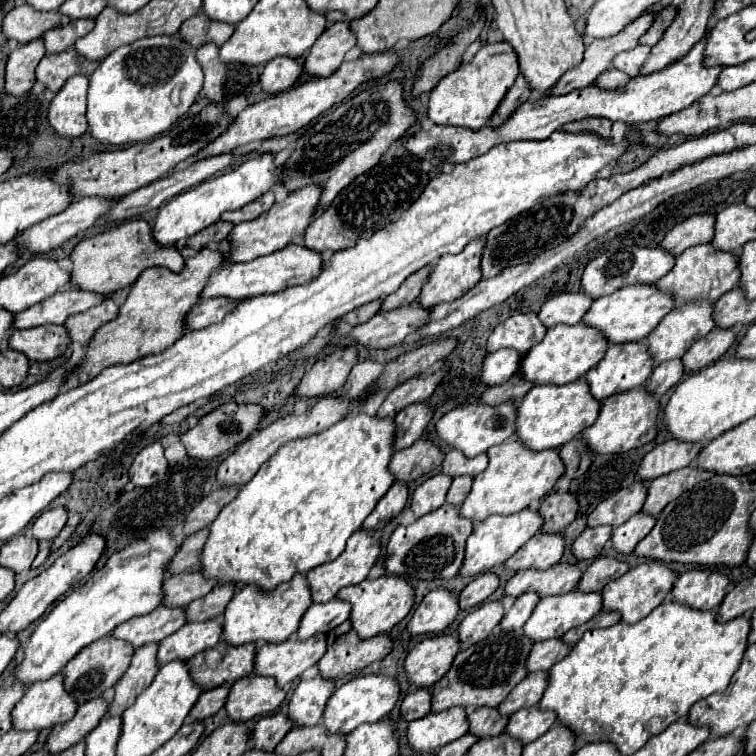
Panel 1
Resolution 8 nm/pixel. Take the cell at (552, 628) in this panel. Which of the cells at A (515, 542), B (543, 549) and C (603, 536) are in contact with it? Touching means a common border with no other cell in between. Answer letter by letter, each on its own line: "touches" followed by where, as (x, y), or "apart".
A: apart
B: apart
C: apart

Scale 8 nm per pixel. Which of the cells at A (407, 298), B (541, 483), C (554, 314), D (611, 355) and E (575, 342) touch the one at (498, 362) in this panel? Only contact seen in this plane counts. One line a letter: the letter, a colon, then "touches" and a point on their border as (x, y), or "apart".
A: apart
B: apart
C: apart
D: apart
E: touches (519, 364)

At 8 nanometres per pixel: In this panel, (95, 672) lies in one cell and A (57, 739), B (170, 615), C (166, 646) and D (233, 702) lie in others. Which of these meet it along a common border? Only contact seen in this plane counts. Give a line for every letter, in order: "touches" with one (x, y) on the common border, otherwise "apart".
A: touches (89, 700)
B: touches (123, 641)
C: apart
D: apart

